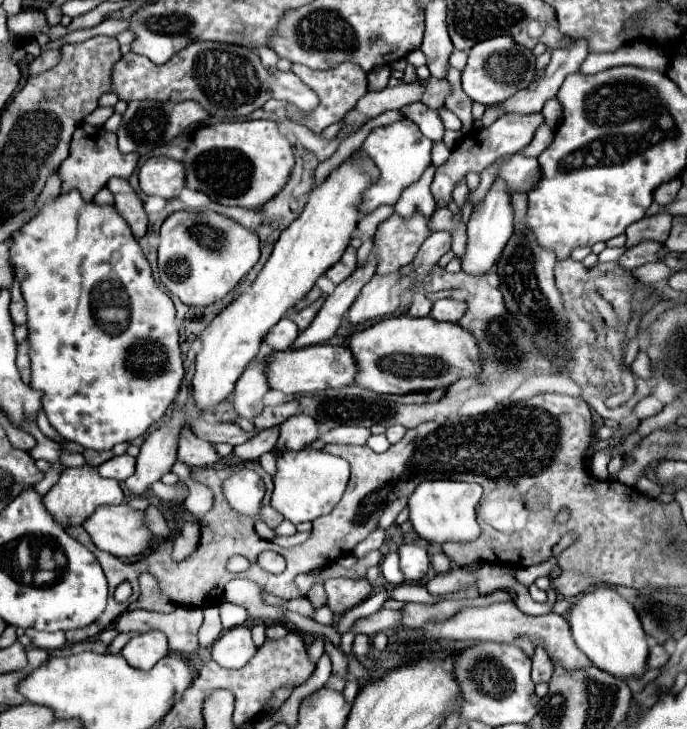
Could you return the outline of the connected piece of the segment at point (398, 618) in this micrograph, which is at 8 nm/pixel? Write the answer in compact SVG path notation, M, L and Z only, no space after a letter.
M380 609L378 613L358 619L356 623L356 633L364 633L364 635L374 635L380 631L390 631L402 625L402 613L394 611L394 609Z

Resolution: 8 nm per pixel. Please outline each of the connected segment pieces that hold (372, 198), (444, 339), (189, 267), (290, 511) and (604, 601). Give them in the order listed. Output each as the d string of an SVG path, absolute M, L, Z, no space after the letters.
M400 119L390 125L382 125L382 127L372 129L358 151L362 151L362 155L366 155L378 167L380 175L378 175L378 181L372 183L362 193L362 201L358 203L358 213L368 215L374 209L378 209L380 205L394 205L398 201L402 189L408 187L410 183L418 181L420 175L430 167L432 145L434 143L430 139L426 139L420 133L418 125L410 119Z
M396 315L382 319L372 327L354 331L346 339L346 347L352 351L358 367L354 383L384 395L448 387L462 377L476 377L480 369L474 337L456 323L438 323L432 317L412 319Z
M176 211L162 223L158 245L160 283L186 305L208 307L224 299L248 275L258 259L258 235L226 215L214 211Z
M304 447L300 451L280 451L276 455L276 475L270 505L284 515L284 519L296 523L314 521L316 517L328 515L340 501L346 483L350 479L350 465L346 459Z
M606 585L576 599L570 609L570 629L576 645L602 671L620 679L640 679L646 671L648 643L634 607Z

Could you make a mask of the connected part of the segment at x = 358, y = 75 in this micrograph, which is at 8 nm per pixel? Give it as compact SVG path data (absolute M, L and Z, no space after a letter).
M346 61L344 65L338 65L338 67L330 69L330 71L312 71L312 69L304 67L304 65L292 65L292 71L294 71L306 85L310 85L310 87L318 93L320 105L318 105L318 109L316 109L314 113L310 113L310 115L298 111L294 105L288 105L286 109L290 111L292 117L304 117L304 125L306 125L308 129L312 129L314 133L322 133L328 125L332 125L332 123L336 123L336 121L342 121L344 115L346 115L350 109L354 109L354 105L368 93L366 73L362 73L362 69L360 69L358 65L354 65L354 63L350 63L350 61Z

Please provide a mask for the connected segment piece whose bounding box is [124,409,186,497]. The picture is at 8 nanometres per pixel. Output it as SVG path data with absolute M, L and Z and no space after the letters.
M176 409L166 425L152 431L148 439L140 447L140 455L136 459L136 473L126 479L126 489L140 497L152 483L160 481L166 473L170 473L176 461L178 433L186 425L186 415L182 409Z

